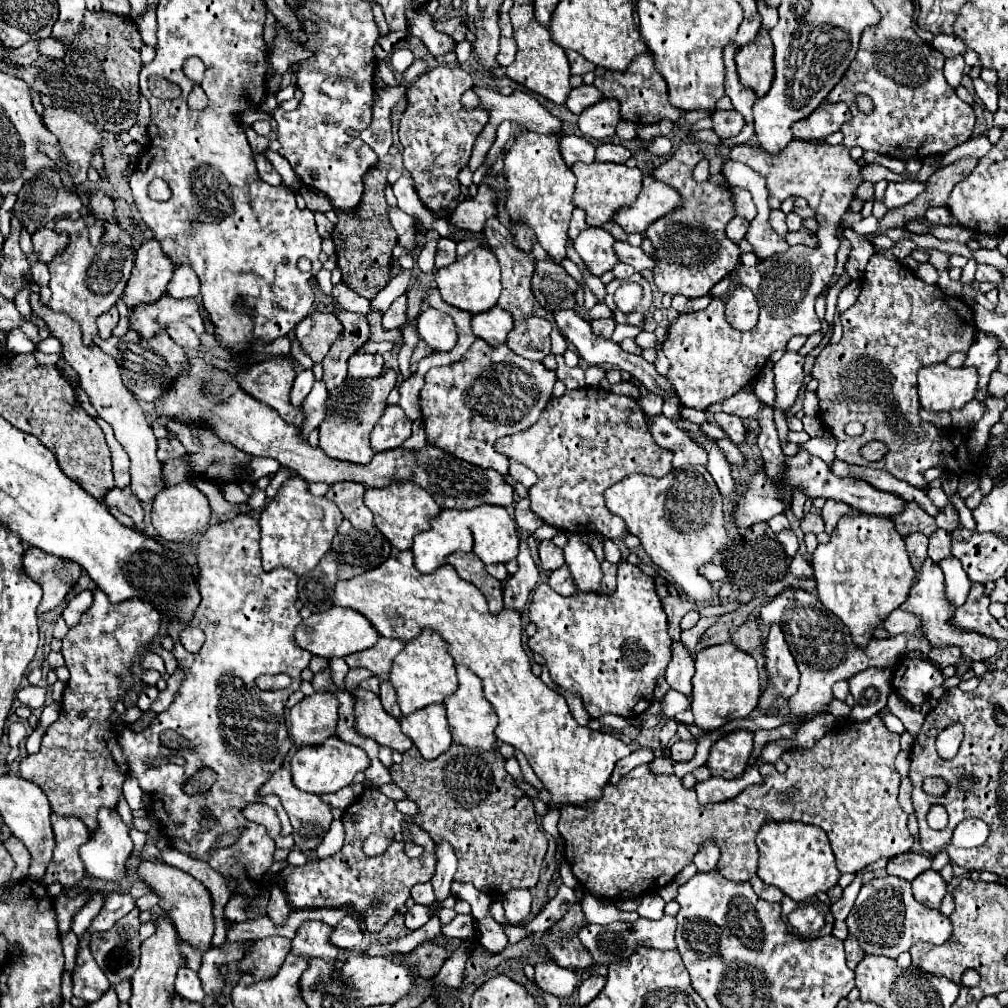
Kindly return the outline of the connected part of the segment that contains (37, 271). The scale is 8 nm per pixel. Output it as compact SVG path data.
M35 262L31 266L31 272L33 272L33 282L39 284L39 286L47 286L49 284L49 270L43 262Z

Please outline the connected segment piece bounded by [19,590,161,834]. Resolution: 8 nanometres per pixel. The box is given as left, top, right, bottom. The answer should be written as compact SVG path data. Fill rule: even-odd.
M95 590L93 606L81 616L77 626L71 626L67 636L63 638L61 654L65 658L65 666L71 672L71 678L67 682L67 688L63 692L61 702L61 714L55 724L49 726L47 734L43 736L41 750L37 754L29 754L21 760L19 772L21 778L35 782L43 788L51 802L51 810L59 816L75 816L79 818L87 828L89 834L97 830L97 812L101 808L115 810L117 802L121 798L121 786L125 778L129 776L129 762L123 754L123 748L119 746L117 730L111 722L111 714L115 710L115 702L125 696L135 684L133 678L133 664L141 658L141 652L145 646L149 646L159 636L159 624L161 618L149 602L141 602L139 598L131 598L129 602L121 602L121 606L113 606L105 592Z

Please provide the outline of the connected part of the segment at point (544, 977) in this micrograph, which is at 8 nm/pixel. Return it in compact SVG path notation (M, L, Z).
M541 962L535 966L535 982L539 988L553 996L569 998L577 988L577 974L573 970L565 970L555 962Z

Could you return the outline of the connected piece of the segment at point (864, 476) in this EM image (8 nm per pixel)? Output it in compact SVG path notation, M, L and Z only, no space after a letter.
M833 460L831 472L837 474L837 476L865 480L865 482L869 482L871 486L875 486L879 490L893 492L893 494L897 494L901 498L907 498L907 502L917 502L931 516L935 516L939 512L939 508L927 498L927 492L925 490L917 490L917 488L909 486L907 482L901 482L901 480L893 478L889 472L885 472L885 470L873 470L873 468L853 466L853 464L847 464L847 462L841 462L841 460Z

